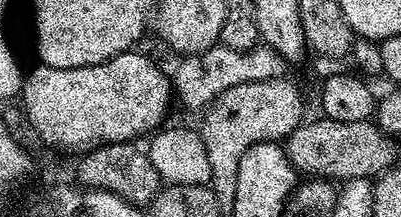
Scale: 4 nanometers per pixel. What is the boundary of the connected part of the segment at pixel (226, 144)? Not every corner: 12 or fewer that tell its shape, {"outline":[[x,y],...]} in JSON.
{"outline":[[288,77],[226,89],[198,127],[212,192],[230,201],[238,165],[305,122]]}

